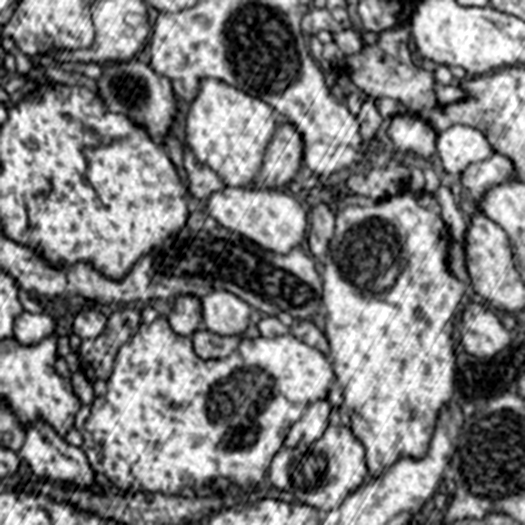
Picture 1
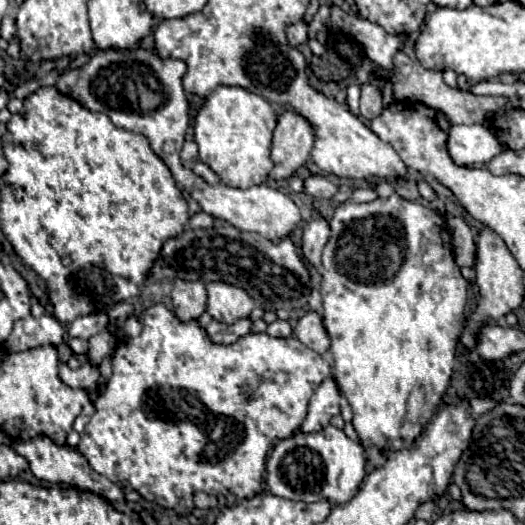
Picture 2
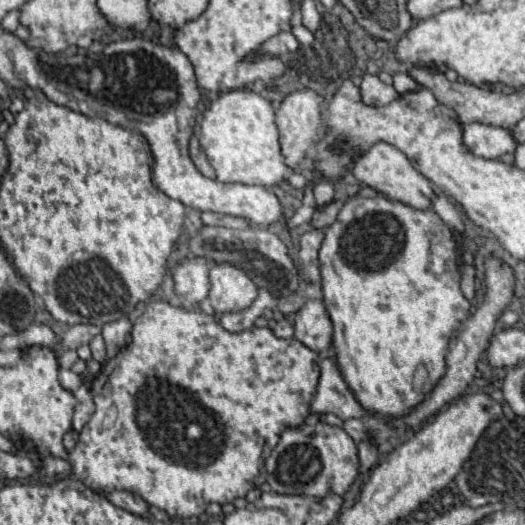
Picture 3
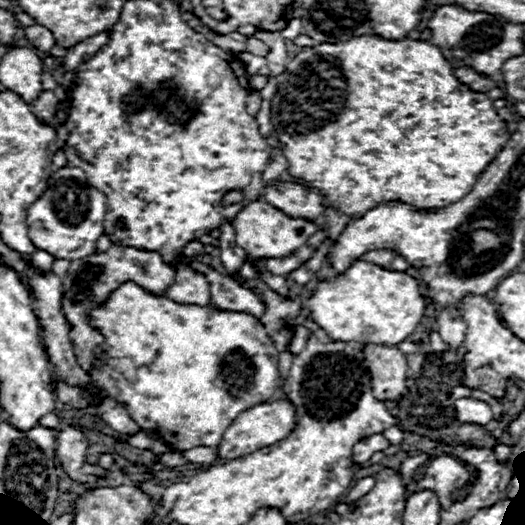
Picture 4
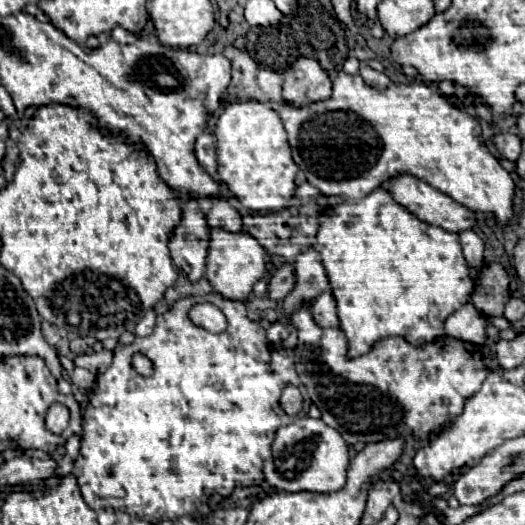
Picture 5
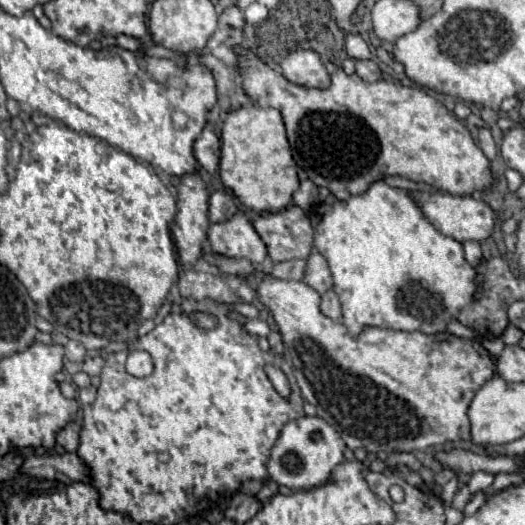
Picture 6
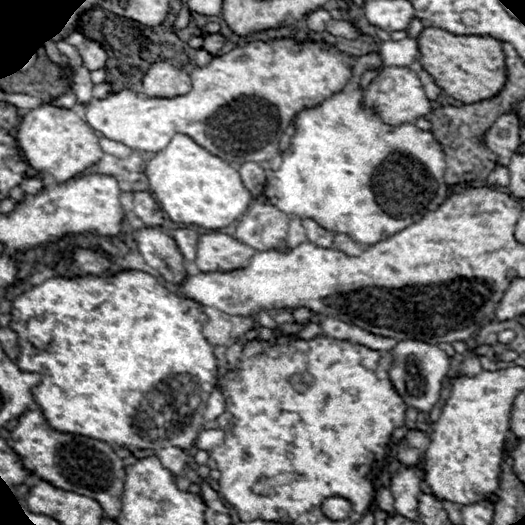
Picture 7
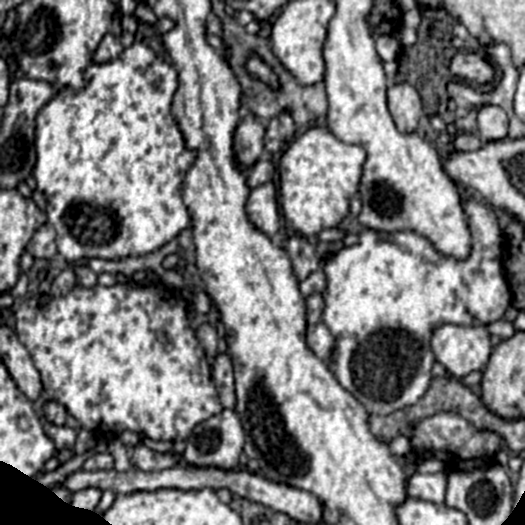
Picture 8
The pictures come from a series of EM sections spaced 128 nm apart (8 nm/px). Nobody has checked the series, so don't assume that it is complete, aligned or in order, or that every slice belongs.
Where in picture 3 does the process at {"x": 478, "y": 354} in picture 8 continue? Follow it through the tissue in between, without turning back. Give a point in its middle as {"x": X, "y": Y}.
{"x": 385, "y": 169}

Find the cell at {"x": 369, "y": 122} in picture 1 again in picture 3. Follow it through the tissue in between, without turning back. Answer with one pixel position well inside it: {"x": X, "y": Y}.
{"x": 374, "y": 93}

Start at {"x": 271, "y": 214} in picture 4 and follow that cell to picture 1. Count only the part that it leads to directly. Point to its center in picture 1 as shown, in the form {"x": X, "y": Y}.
{"x": 225, "y": 314}

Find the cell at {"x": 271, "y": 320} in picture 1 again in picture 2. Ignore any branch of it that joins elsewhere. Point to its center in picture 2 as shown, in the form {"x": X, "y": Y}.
{"x": 280, "y": 328}

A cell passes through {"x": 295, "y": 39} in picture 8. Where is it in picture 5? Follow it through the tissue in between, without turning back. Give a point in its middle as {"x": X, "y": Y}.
{"x": 180, "y": 9}

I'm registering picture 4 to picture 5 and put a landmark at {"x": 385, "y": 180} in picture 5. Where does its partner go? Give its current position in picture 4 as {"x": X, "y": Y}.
{"x": 280, "y": 409}

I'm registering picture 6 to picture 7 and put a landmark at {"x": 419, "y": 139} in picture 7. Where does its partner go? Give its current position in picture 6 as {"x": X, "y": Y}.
{"x": 462, "y": 269}

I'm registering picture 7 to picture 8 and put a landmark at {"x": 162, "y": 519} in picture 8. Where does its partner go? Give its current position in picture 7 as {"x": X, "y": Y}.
{"x": 472, "y": 441}

